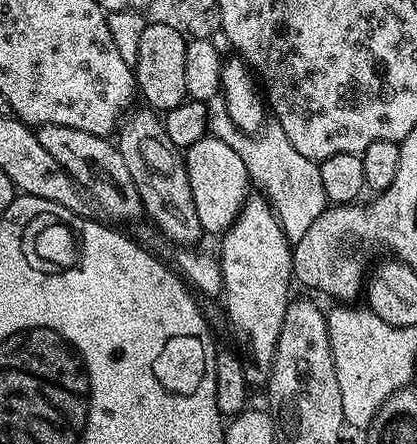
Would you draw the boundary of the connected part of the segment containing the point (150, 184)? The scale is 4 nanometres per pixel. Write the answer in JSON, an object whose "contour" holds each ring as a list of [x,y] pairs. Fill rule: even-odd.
{"contour":[[[137,107],[131,108],[129,112],[123,116],[117,130],[116,130],[116,144],[120,155],[124,155],[124,164],[128,167],[128,175],[132,175],[132,183],[136,183],[136,191],[140,195],[142,200],[142,207],[145,213],[145,216],[148,218],[151,217],[154,220],[154,225],[167,237],[170,241],[175,241],[175,246],[178,247],[194,247],[199,244],[198,240],[204,237],[202,228],[200,227],[200,219],[196,216],[196,205],[192,203],[192,187],[188,183],[188,171],[186,170],[186,163],[183,157],[183,154],[174,146],[172,139],[168,139],[166,134],[166,126],[164,124],[163,118],[159,116],[155,110],[149,107],[141,107],[142,109],[137,109]]]}

